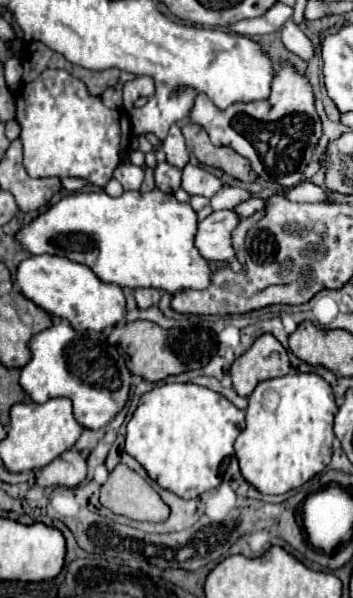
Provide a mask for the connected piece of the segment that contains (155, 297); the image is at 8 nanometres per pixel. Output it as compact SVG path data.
M139 288L135 290L135 300L137 300L137 306L139 308L151 308L155 304L159 304L159 290L155 288Z

